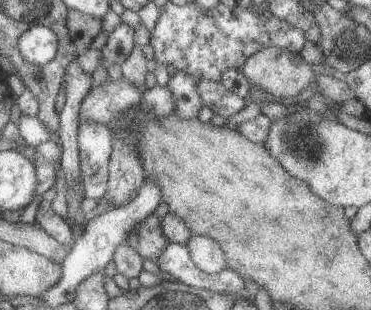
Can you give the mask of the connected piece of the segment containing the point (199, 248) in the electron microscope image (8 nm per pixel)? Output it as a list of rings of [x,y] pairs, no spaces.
[[[193,235],[188,244],[194,262],[208,274],[228,268],[228,258],[221,242],[208,235]]]

